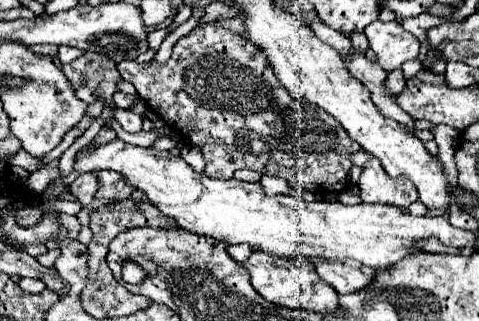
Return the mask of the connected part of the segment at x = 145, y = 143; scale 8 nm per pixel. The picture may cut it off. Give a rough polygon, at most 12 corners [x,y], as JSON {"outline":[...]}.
{"outline":[[114,119],[110,127],[116,131],[116,137],[132,143],[150,147],[158,139],[158,131],[138,131],[126,133]]}

